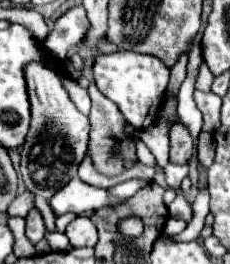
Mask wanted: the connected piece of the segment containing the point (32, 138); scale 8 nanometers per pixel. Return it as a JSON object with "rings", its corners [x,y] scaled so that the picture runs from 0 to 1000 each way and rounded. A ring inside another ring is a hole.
{"rings":[[[170,231],[109,246],[117,360],[135,390],[135,473],[91,549],[91,663],[109,708],[187,754],[213,761],[248,716],[291,701],[326,663],[335,633],[370,602],[387,542],[387,451],[335,420],[291,337],[274,330],[257,284]]]}

